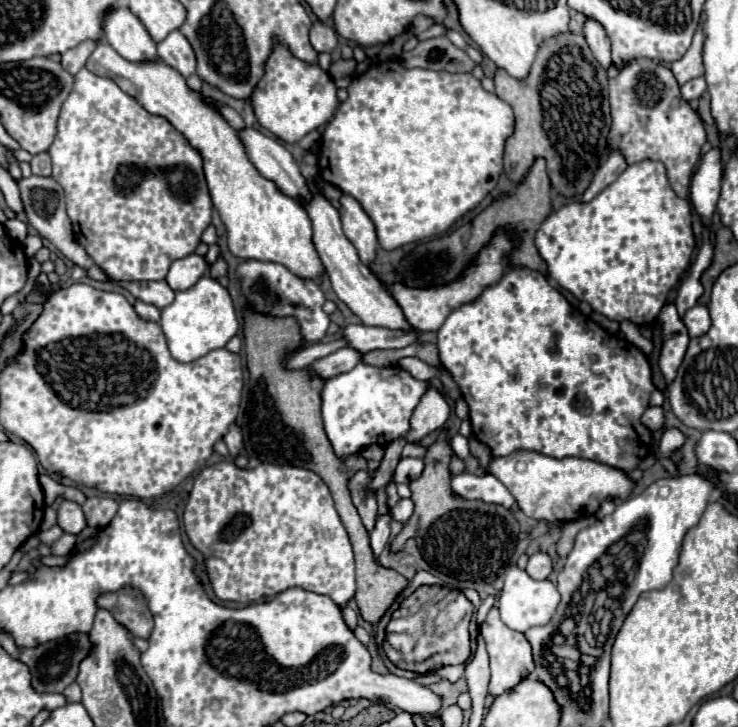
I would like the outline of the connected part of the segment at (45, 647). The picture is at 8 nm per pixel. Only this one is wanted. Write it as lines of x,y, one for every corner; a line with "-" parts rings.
74,632
74,634
68,634
66,638
40,644
36,648
18,648
18,658
24,664
28,664
30,672
34,676
32,684
34,684
36,690
42,690
42,692
62,692
66,686
70,686
76,680
78,666
90,654
90,650
92,650
90,636
84,634
84,632

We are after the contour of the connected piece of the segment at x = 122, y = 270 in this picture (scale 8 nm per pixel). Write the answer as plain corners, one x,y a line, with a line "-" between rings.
82,68
82,72
78,72
74,76
74,88
70,92
70,96
66,98
66,102
62,104
60,116
58,116
58,128
56,128
56,138
52,144
52,178
64,188
66,194
66,208
68,208
68,216
72,220
72,228
74,228
74,238
80,246
84,246
86,254
94,260
94,264
110,278
110,280
136,280
136,282
148,282
148,280
164,280
166,278
166,268
170,268
170,264
174,260
180,260
188,254
192,254
200,242
202,232
210,226
210,214
212,214
212,200
208,194
208,186
204,180
204,170
202,170
202,156
196,148
190,146
190,142
184,138
184,134
180,134
164,116
156,116
150,114
136,98
132,98
130,94
122,92
120,86
104,76
96,76
90,70

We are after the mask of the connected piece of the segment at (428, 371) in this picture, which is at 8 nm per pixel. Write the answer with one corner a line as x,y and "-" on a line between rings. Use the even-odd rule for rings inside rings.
412,356
410,358
400,358
398,360
398,366
404,368
404,370
408,370
418,380
430,380
432,376
436,376
436,368
428,366
420,358
412,358

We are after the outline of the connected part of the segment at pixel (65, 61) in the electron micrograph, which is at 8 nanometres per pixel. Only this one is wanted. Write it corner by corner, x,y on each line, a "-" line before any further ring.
86,42
86,44
78,44
78,48
72,48
72,50
68,50
68,52
64,52
62,54
62,68
64,70
68,70
72,76
86,64
86,60
88,60
88,56
90,56
90,52
96,48
96,44
94,42

